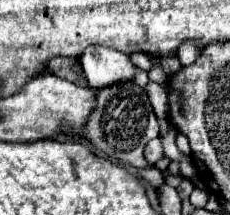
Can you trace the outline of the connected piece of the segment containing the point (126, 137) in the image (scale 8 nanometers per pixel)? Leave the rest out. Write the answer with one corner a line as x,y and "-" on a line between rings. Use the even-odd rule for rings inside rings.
118,83
118,87
106,87
98,91
96,101
98,101
98,107
90,115
82,137
94,143
114,163
132,165
136,169
150,167
142,151
150,139
160,135
160,127
158,127
154,109
148,101
148,95
136,83

